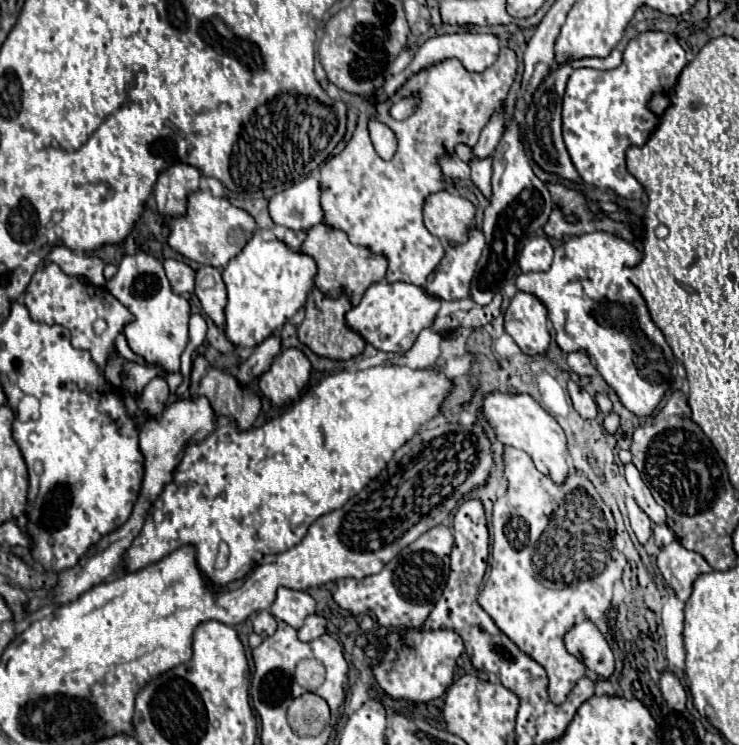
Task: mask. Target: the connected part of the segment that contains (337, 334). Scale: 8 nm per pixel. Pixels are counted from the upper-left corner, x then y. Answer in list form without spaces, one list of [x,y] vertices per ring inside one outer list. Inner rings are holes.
[[[313,288],[307,296],[307,304],[305,304],[305,320],[301,322],[301,326],[297,328],[297,338],[317,356],[321,358],[331,358],[331,360],[351,360],[359,354],[363,354],[365,348],[365,340],[353,332],[351,328],[347,328],[345,324],[345,314],[351,308],[349,298],[345,294],[341,294],[339,298],[327,298],[323,292],[319,292],[317,288]]]

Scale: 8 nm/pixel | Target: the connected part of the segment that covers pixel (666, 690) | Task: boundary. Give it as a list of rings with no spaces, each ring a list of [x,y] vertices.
[[[663,672],[661,674],[661,682],[659,682],[659,688],[661,688],[661,694],[667,702],[669,708],[677,710],[677,712],[683,712],[685,710],[685,700],[687,700],[687,692],[683,690],[681,682],[677,680],[675,674],[671,672]]]

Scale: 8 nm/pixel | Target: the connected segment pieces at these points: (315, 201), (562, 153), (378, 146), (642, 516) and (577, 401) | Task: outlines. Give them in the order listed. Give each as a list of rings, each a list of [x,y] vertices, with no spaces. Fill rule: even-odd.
[[[306,177],[294,182],[269,200],[269,214],[275,224],[291,230],[309,230],[321,222],[321,184]]]
[[[613,50],[607,58],[583,58],[583,60],[575,60],[575,62],[567,62],[565,66],[561,68],[553,68],[549,72],[549,76],[545,78],[545,82],[537,88],[537,92],[533,94],[533,102],[529,106],[529,112],[525,116],[525,136],[527,136],[527,142],[529,142],[529,148],[533,152],[533,160],[547,172],[553,172],[561,178],[567,178],[567,180],[575,180],[575,182],[581,182],[567,150],[565,150],[565,144],[563,144],[563,138],[561,138],[561,100],[563,100],[563,92],[565,92],[565,84],[571,76],[571,72],[575,68],[595,68],[595,70],[611,70],[611,68],[617,68],[619,64],[623,62],[623,52],[621,50]],[[557,144],[559,144],[559,164],[557,164]]]
[[[369,118],[367,130],[369,130],[369,138],[375,146],[375,152],[389,160],[393,156],[393,150],[397,150],[397,140],[393,138],[393,132],[375,118]]]
[[[625,498],[625,504],[627,504],[627,514],[629,514],[629,522],[631,522],[631,528],[637,536],[637,540],[641,544],[645,544],[651,536],[651,522],[649,522],[649,516],[637,506],[637,502],[633,498]]]
[[[569,380],[569,396],[571,396],[573,406],[575,406],[575,410],[579,412],[579,416],[581,416],[581,418],[591,420],[591,418],[595,418],[595,416],[597,416],[599,408],[597,408],[595,400],[593,400],[585,390],[581,390],[581,388],[577,386],[577,382],[575,382],[575,380]]]

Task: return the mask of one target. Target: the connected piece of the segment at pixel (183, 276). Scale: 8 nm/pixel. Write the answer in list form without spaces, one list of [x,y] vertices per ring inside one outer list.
[[[163,260],[163,268],[165,268],[165,274],[167,274],[175,294],[189,294],[189,292],[193,292],[195,272],[187,264],[177,262],[177,260]]]

